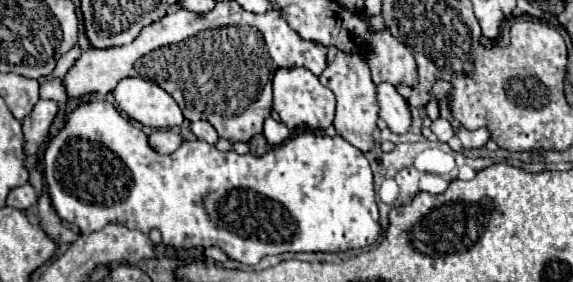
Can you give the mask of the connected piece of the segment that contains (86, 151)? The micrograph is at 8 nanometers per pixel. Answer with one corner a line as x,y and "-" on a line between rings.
91,100
85,104
79,104
67,118
65,126
57,132
57,136
53,136
45,148
43,154
43,162
45,162
45,182
49,186
49,196
53,202
53,208
57,210
59,218
75,224
81,228
81,234
91,234
95,230
101,230
105,224
109,222
121,222
127,228
135,228
141,232
149,232
151,228
161,230
163,234
163,244
173,246
173,248
209,248
209,246
217,246
221,248
229,258
255,266
259,264
259,260
267,254
283,254
283,252
341,252
341,250
349,250
349,248
363,248
371,242
377,240
381,226
379,226
379,212
377,212
377,204
375,204
375,190
373,190
373,174
369,168
369,162
365,158
365,154
361,150
357,150
355,146
351,146
349,142
345,142
341,136
327,136
327,134
319,134
313,130
297,130
285,144
271,148
267,154
263,154
261,158
255,158
251,154
239,156
235,152
219,152
215,146
203,142
203,140
195,140
195,142
183,142
173,154
157,154
153,148
149,148
147,144
147,136
143,134
141,128
133,126
129,120
125,120
117,108
105,100

